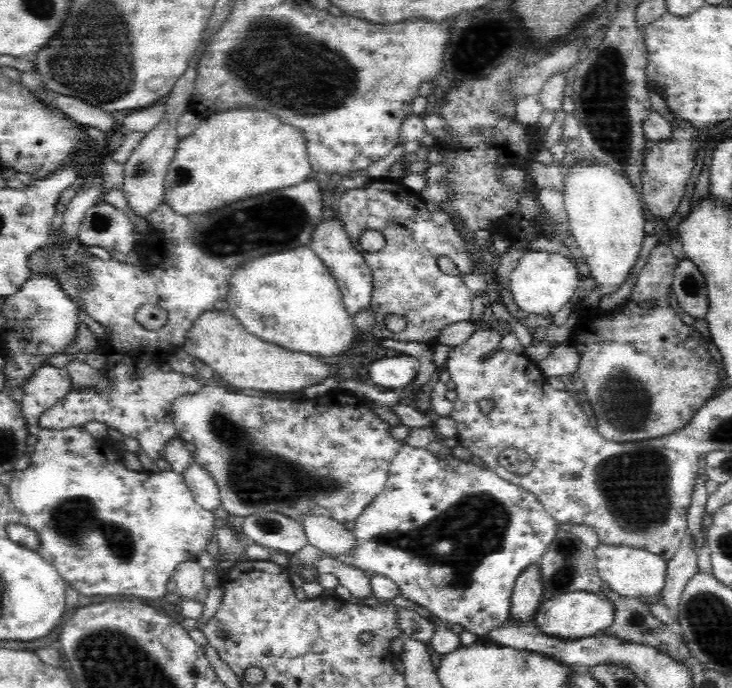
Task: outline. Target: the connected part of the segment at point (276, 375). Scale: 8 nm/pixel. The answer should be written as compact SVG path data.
M202 312L200 319L186 333L182 348L212 367L215 374L235 388L294 393L294 390L320 384L332 374L332 368L326 366L320 356L288 351L277 344L265 342L246 331L230 312Z

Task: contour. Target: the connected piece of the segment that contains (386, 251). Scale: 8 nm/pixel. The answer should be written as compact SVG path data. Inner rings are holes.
M388 179L371 180L363 188L345 190L340 198L338 210L339 220L343 222L350 240L372 271L372 294L369 308L376 315L376 324L371 330L374 336L392 338L392 340L400 340L400 342L428 344L428 342L434 342L446 326L450 326L454 322L470 320L473 295L466 288L462 276L474 270L476 260L468 252L466 238L460 234L460 230L456 228L450 214L430 214L426 201L416 191L404 186L401 180ZM366 230L382 232L385 235L386 246L373 253L362 249L359 238L360 234ZM442 256L448 256L450 260L454 261L460 270L458 275L445 274L440 270L438 258L442 258ZM392 314L406 320L405 330L391 332L386 327L384 320L386 320L386 316L392 316Z

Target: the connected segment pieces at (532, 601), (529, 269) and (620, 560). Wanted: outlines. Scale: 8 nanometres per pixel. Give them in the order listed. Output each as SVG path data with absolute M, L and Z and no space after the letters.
M528 565L516 579L511 598L509 620L532 621L545 592L540 565Z
M529 250L518 260L509 276L509 290L516 307L525 313L553 315L574 296L578 288L578 267L560 253Z
M600 543L595 556L597 574L614 592L625 597L638 597L661 594L663 591L668 562L659 555L640 548Z

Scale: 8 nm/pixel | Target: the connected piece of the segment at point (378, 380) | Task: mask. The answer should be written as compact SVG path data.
M398 353L393 357L382 357L368 368L368 379L386 389L404 388L418 374L420 363L416 357Z

